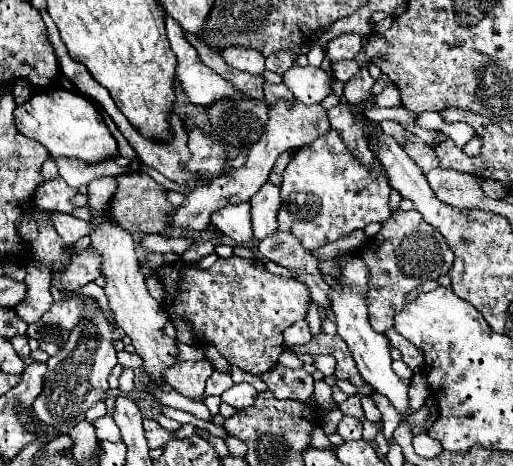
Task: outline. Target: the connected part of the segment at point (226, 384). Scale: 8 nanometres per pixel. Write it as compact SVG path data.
M214 370L214 372L212 372L212 376L206 380L206 392L204 392L204 394L206 394L206 396L208 396L208 394L220 396L220 394L222 394L222 392L226 392L232 384L234 384L234 382L232 382L230 374Z

